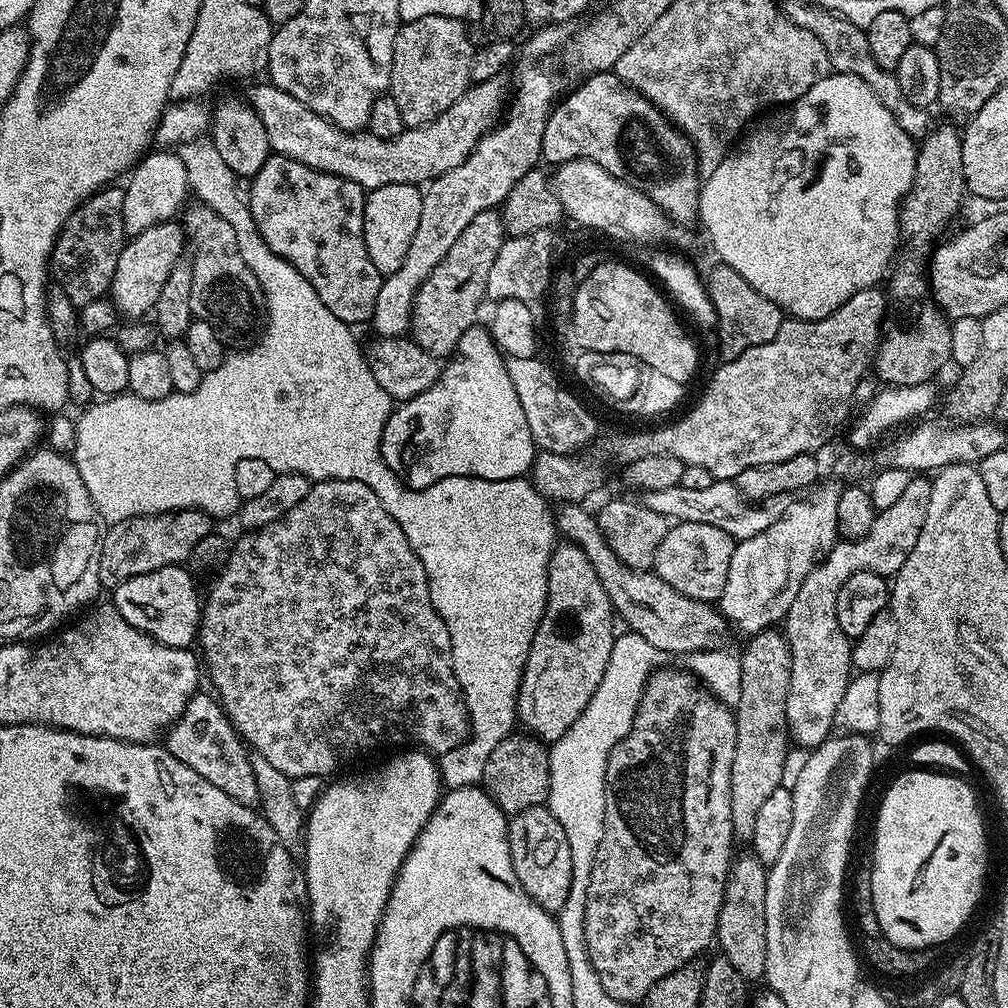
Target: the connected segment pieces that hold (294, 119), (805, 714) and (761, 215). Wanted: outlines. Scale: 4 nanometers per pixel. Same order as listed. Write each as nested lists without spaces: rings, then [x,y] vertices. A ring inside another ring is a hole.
[[[503,75],[490,78],[481,84],[472,84],[464,96],[450,106],[434,122],[426,122],[421,128],[405,127],[401,136],[383,140],[371,131],[344,132],[335,128],[329,120],[314,114],[298,98],[278,90],[270,82],[256,84],[246,96],[247,103],[262,118],[268,141],[277,156],[289,156],[294,162],[302,162],[314,170],[329,172],[346,178],[358,187],[371,190],[387,184],[427,185],[442,174],[454,170],[478,146],[480,139],[496,127],[510,96],[510,84]]]
[[[913,475],[903,495],[878,512],[868,533],[857,540],[840,540],[832,547],[828,557],[806,574],[806,582],[802,582],[798,598],[794,598],[783,618],[782,631],[788,639],[792,659],[790,694],[786,698],[787,729],[791,739],[795,743],[797,740],[804,750],[820,747],[833,735],[836,728],[834,714],[838,714],[842,694],[846,694],[846,686],[854,675],[853,641],[842,634],[842,626],[838,626],[836,621],[838,590],[842,590],[842,582],[846,582],[850,574],[873,572],[885,578],[895,577],[906,558],[910,558],[910,550],[914,550],[918,543],[918,534],[922,534],[931,489],[932,481],[927,475]]]
[[[832,72],[826,78],[814,82],[814,86],[810,86],[810,90],[806,90],[806,94],[802,94],[795,104],[773,111],[772,114],[769,120],[761,119],[761,124],[756,129],[753,127],[739,141],[740,149],[738,144],[735,150],[729,151],[718,170],[714,170],[714,174],[707,176],[701,183],[698,220],[701,225],[704,223],[708,240],[713,250],[720,255],[719,263],[738,270],[738,274],[742,274],[742,278],[746,278],[746,282],[750,282],[750,286],[762,294],[762,298],[770,298],[770,302],[777,304],[781,312],[797,320],[821,320],[834,314],[838,306],[850,302],[858,290],[877,287],[881,283],[879,280],[885,279],[900,240],[900,205],[914,182],[918,144],[906,134],[906,130],[902,130],[902,126],[898,126],[894,114],[886,110],[882,102],[878,102],[878,94],[874,94],[874,90],[870,90],[862,78],[854,78],[854,74]]]

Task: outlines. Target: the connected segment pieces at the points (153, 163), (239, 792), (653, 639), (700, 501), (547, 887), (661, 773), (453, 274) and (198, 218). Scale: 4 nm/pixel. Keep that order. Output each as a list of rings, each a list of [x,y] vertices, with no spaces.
[[[152,150],[141,156],[139,164],[131,169],[127,180],[128,184],[124,188],[124,230],[129,237],[142,234],[142,230],[150,230],[150,226],[158,226],[173,219],[185,207],[184,199],[189,199],[190,196],[186,166],[182,164],[179,154],[172,150]]]
[[[200,690],[190,698],[186,710],[166,733],[166,747],[170,754],[174,754],[174,758],[178,758],[178,762],[190,766],[190,770],[206,778],[210,786],[218,786],[222,794],[230,794],[234,802],[259,805],[260,791],[258,782],[254,780],[252,756],[215,695],[207,696],[204,690]]]
[[[583,503],[559,505],[554,512],[556,527],[565,541],[577,544],[582,554],[590,558],[594,571],[598,573],[598,579],[602,581],[602,587],[610,598],[613,613],[622,621],[623,627],[627,631],[642,634],[642,638],[646,638],[650,646],[665,654],[687,654],[724,648],[730,624],[719,607],[706,600],[686,598],[686,594],[680,594],[678,590],[662,582],[655,571],[627,568],[616,557],[614,550],[610,550],[595,515],[591,511],[588,513],[584,507]]]
[[[713,480],[712,484],[703,490],[686,490],[677,486],[657,492],[646,492],[643,493],[642,502],[650,510],[654,510],[654,514],[667,516],[672,522],[685,520],[686,522],[704,522],[706,526],[718,526],[718,530],[726,530],[726,534],[730,534],[732,539],[737,542],[746,538],[754,538],[754,534],[762,534],[762,530],[766,530],[766,526],[773,524],[784,513],[786,507],[785,497],[782,496],[775,496],[759,502],[745,500],[743,494],[736,488],[735,483],[730,480]]]
[[[547,806],[522,810],[508,821],[508,841],[514,874],[518,874],[522,890],[526,890],[542,910],[553,914],[560,912],[566,903],[566,894],[570,894],[572,881],[572,851],[570,842],[566,842],[562,822],[554,818]]]
[[[661,667],[659,670],[649,676],[644,693],[640,699],[640,705],[636,711],[634,718],[634,726],[630,730],[630,734],[626,734],[626,738],[622,738],[612,748],[612,753],[608,759],[608,793],[606,794],[606,810],[604,811],[604,829],[602,830],[602,842],[598,842],[598,850],[594,858],[594,870],[590,870],[590,890],[586,894],[586,946],[590,954],[590,962],[594,966],[594,970],[598,974],[598,978],[602,982],[602,990],[606,990],[606,994],[610,994],[610,998],[616,998],[627,1003],[629,1006],[643,1001],[648,995],[648,991],[653,988],[662,978],[666,978],[671,972],[677,972],[678,969],[691,965],[692,960],[699,952],[704,952],[708,947],[713,947],[716,938],[716,923],[718,922],[718,914],[720,907],[724,901],[724,887],[728,885],[728,874],[732,867],[734,859],[734,851],[732,852],[732,844],[734,845],[734,837],[732,835],[732,823],[730,822],[730,770],[734,766],[734,742],[736,741],[736,713],[727,704],[716,696],[713,696],[707,688],[703,687],[701,681],[695,675],[689,674],[683,667],[668,668]]]
[[[496,208],[482,210],[482,214],[476,215],[470,226],[458,234],[458,242],[450,246],[450,254],[442,258],[412,303],[410,336],[422,350],[437,358],[448,358],[455,353],[462,334],[477,323],[480,303],[485,303],[488,294],[490,266],[494,266],[494,258],[498,258],[505,239],[504,217]]]
[[[203,202],[193,203],[182,212],[184,235],[190,241],[190,263],[193,270],[190,306],[192,315],[202,322],[210,322],[219,332],[225,345],[248,346],[253,343],[253,334],[261,331],[266,320],[264,291],[250,266],[238,251],[234,238],[234,226],[222,222],[214,210]]]

